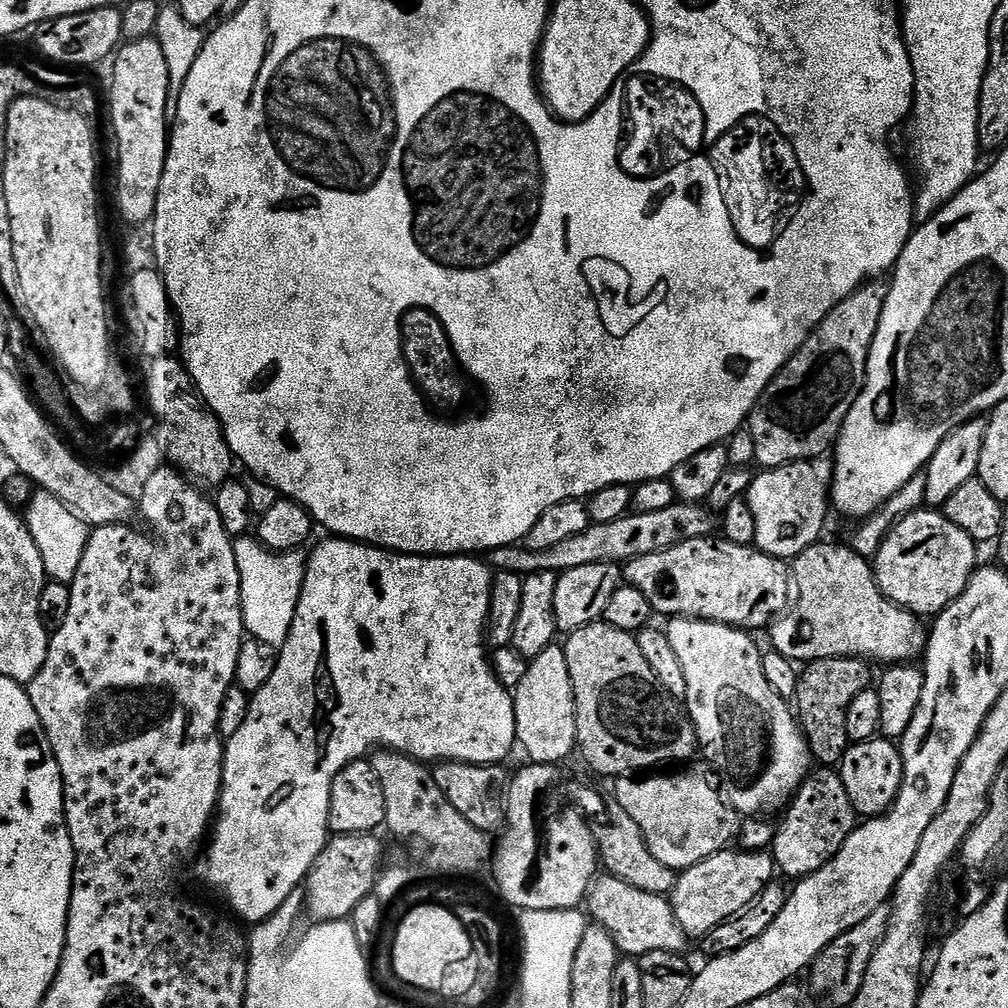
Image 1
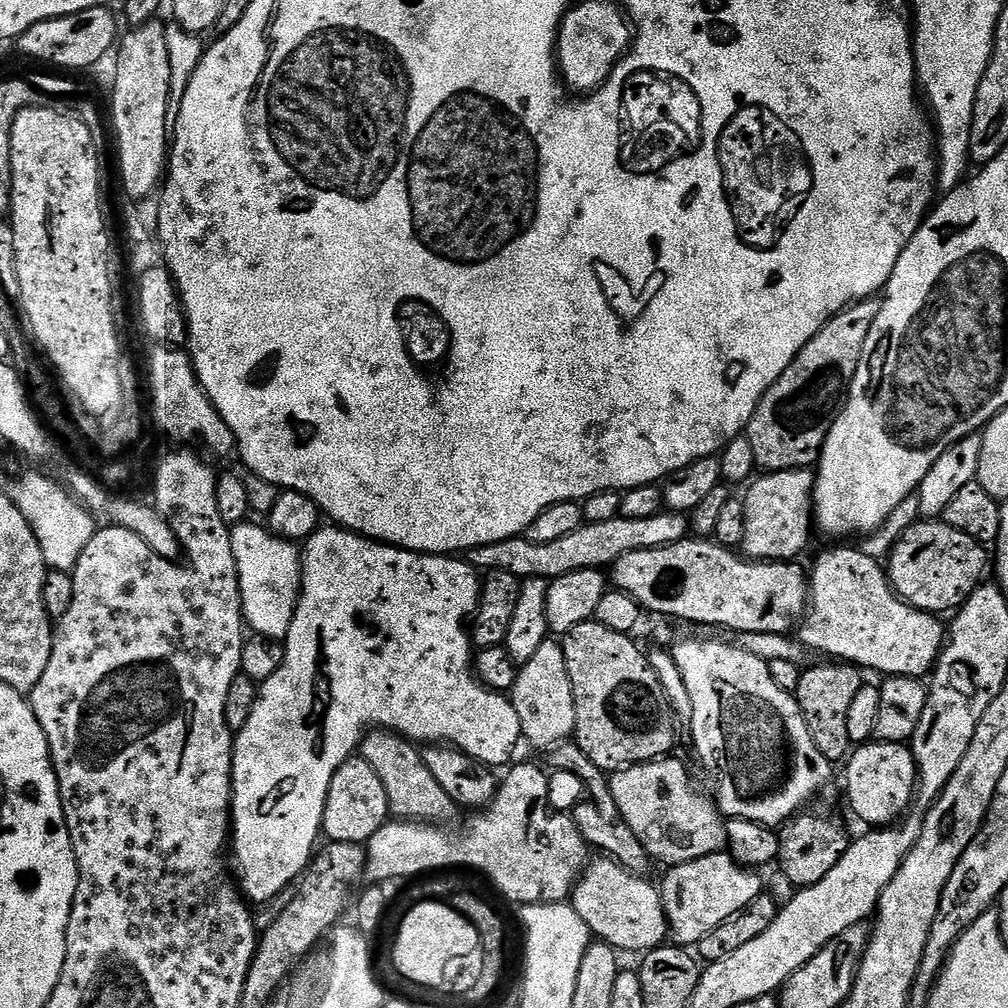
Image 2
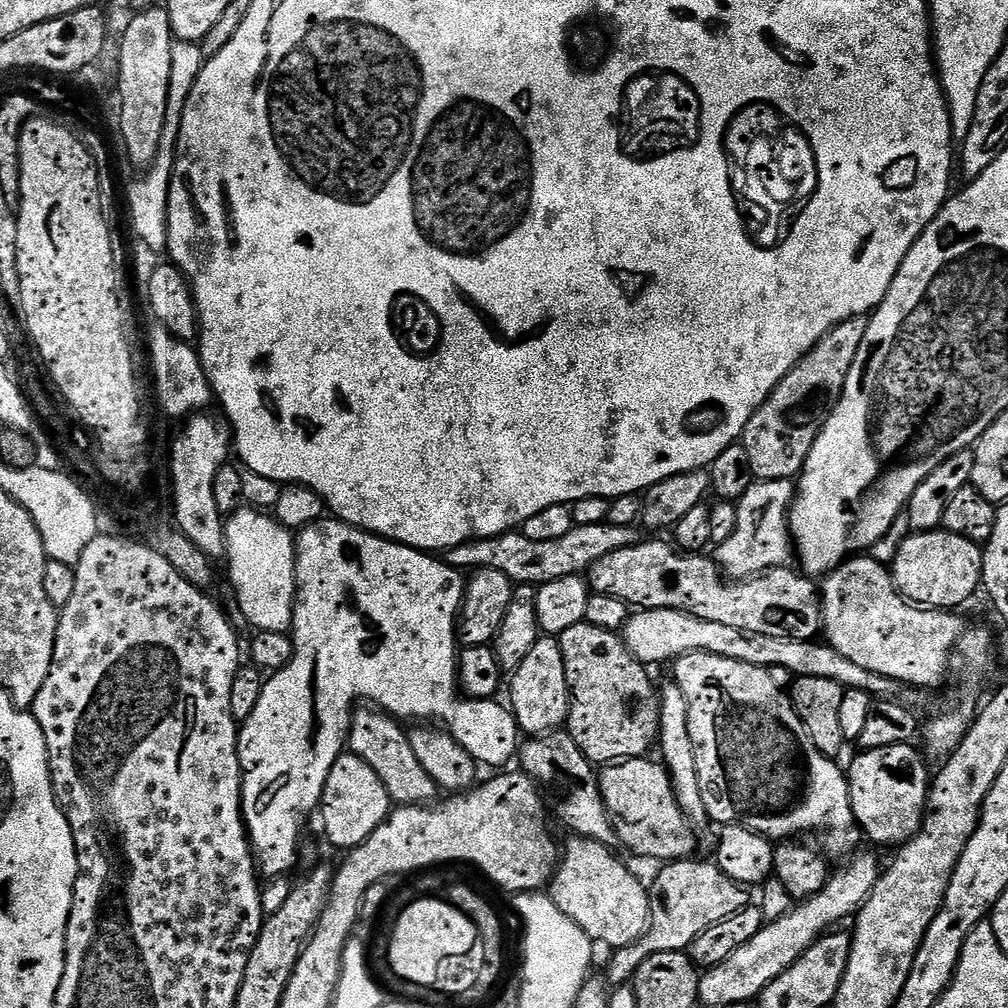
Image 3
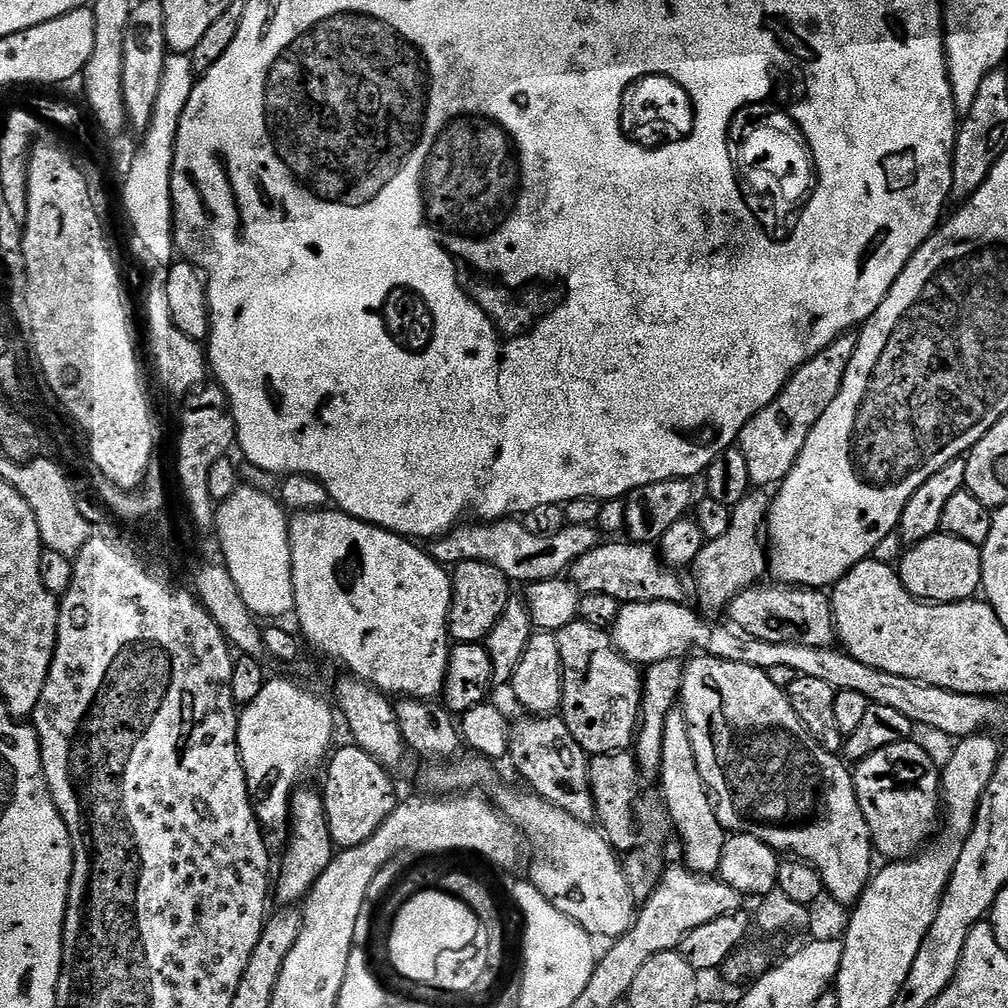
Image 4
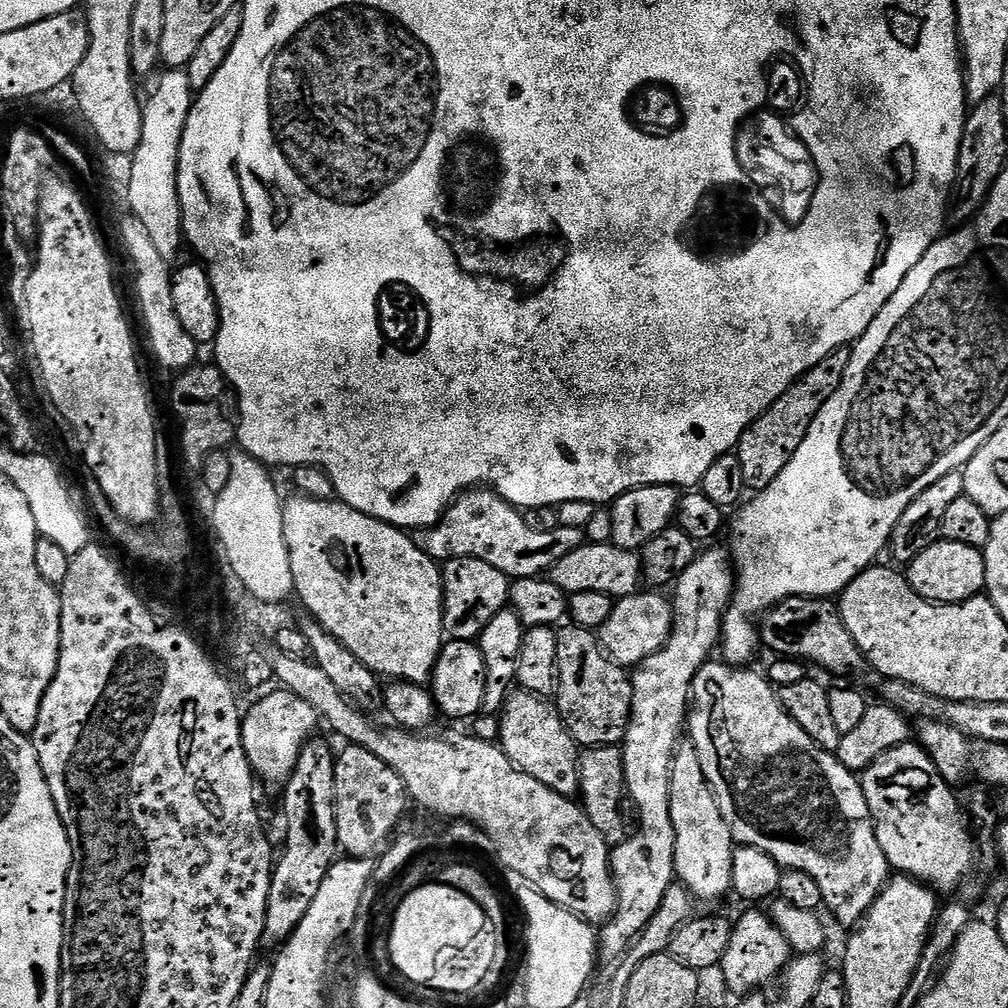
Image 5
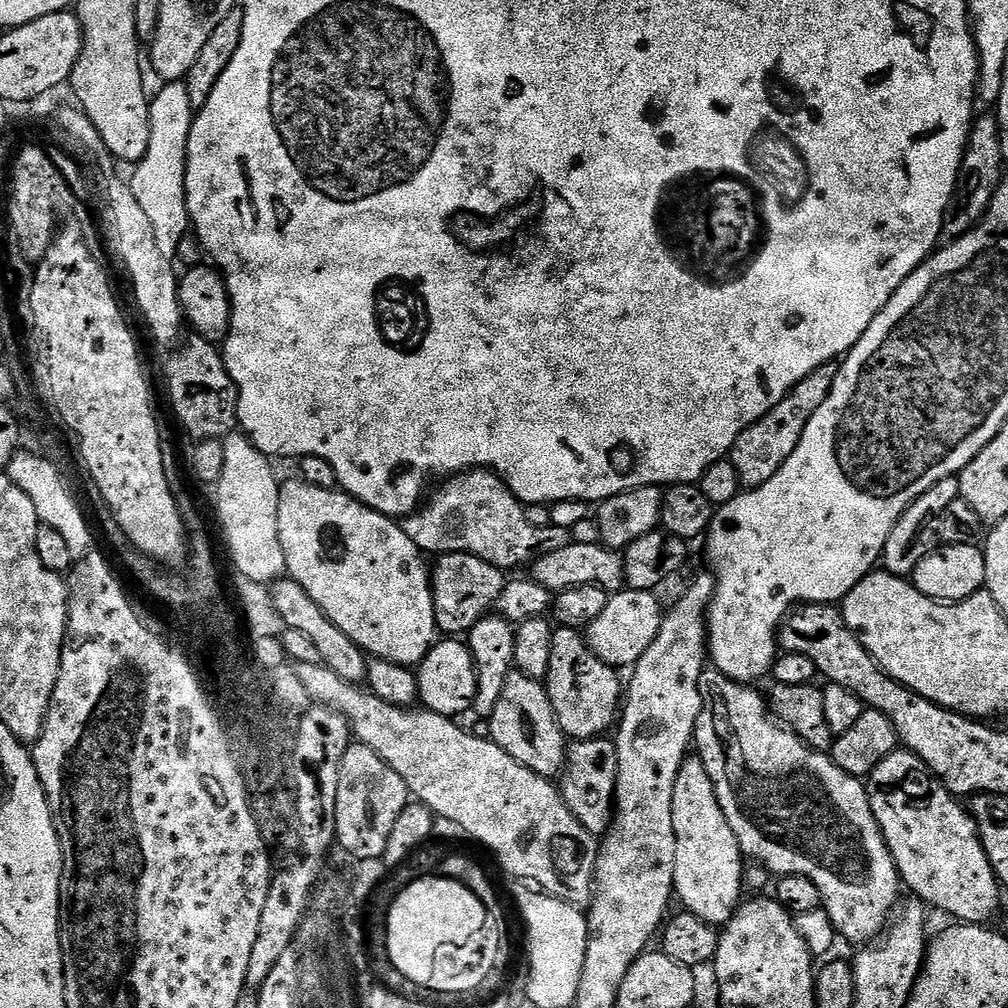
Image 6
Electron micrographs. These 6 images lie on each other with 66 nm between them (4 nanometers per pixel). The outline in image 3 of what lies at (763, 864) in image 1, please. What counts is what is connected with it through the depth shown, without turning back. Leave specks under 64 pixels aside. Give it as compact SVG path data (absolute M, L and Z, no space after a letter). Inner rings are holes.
M711 859L674 860L663 865L664 868L650 884L652 901L652 917L642 938L635 940L630 946L617 948L608 960L606 979L609 985L624 986L635 977L638 966L646 962L654 954L663 952L682 952L702 934L702 930L710 930L718 922L730 918L738 910L748 907L749 889L723 873L718 864Z

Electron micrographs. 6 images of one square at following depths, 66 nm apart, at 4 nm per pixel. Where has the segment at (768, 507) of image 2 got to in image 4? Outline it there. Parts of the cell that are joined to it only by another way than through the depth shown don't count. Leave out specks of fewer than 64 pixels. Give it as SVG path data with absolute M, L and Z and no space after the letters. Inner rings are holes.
M753 490L742 502L732 509L730 530L722 538L707 541L698 554L694 565L696 572L696 600L700 603L699 611L723 613L736 596L757 583L756 580L767 571L769 557L766 555L766 521L770 507L769 493L764 490Z

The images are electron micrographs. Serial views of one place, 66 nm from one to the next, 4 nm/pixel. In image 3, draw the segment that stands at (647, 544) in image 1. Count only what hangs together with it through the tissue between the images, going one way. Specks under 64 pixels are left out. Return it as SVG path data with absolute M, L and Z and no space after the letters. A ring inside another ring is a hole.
M605 522L594 526L576 526L570 530L570 534L565 534L555 542L530 542L530 538L511 531L492 540L470 540L462 546L450 548L446 553L446 563L451 568L461 570L502 570L502 574L506 574L516 584L539 586L546 582L554 582L554 578L587 573L588 569L594 566L594 562L598 562L598 558L606 558L606 554L614 554L614 550L641 543L642 536L636 531L635 527L614 526Z

